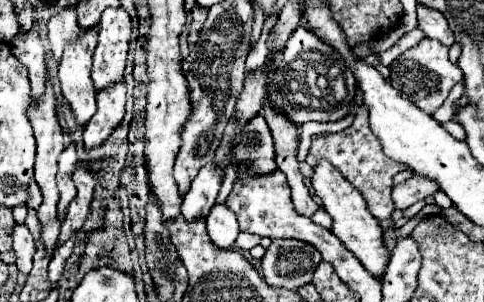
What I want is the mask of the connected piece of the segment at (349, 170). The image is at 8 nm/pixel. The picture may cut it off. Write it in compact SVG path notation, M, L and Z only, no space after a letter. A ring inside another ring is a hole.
M360 106L360 110L356 112L356 120L352 122L350 128L346 128L338 134L318 134L318 136L314 136L306 162L310 166L316 166L320 160L328 160L334 168L338 168L342 172L342 176L364 196L364 200L368 202L368 208L374 214L374 218L378 218L378 220L388 220L390 218L390 214L394 212L394 202L390 198L392 176L402 172L406 166L390 160L382 152L382 146L380 146L378 138L374 138L372 130L368 126L368 114L366 114L364 106Z

